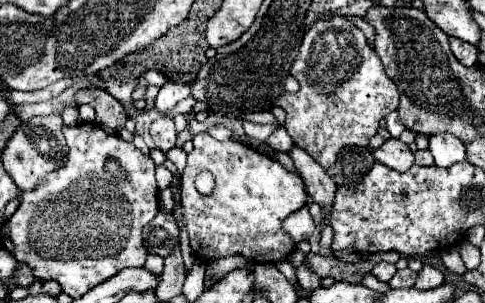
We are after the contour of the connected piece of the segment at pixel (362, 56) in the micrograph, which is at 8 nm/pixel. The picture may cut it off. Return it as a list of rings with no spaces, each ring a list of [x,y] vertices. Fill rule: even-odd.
[[[345,16],[317,20],[309,28],[299,46],[299,54],[293,62],[291,74],[297,78],[301,88],[295,94],[281,94],[277,100],[277,104],[287,112],[285,128],[291,134],[293,142],[299,148],[303,148],[309,156],[313,156],[323,168],[333,166],[343,146],[369,146],[369,140],[379,130],[379,122],[399,104],[397,86],[385,74],[375,50],[371,48],[363,32],[357,26],[353,26]]]

